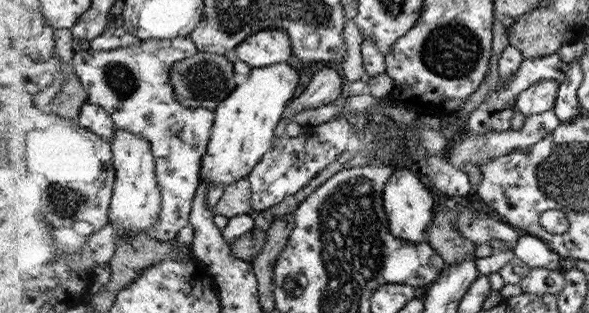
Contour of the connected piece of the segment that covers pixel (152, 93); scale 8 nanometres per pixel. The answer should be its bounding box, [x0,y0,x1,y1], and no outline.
[73,37,216,243]

